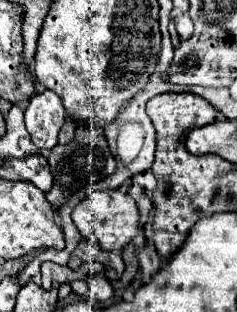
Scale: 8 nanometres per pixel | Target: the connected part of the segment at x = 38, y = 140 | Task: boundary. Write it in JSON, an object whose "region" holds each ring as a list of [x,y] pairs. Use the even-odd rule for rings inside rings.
{"region":[[[42,91],[30,97],[30,105],[26,109],[26,129],[38,149],[52,149],[58,143],[58,131],[64,121],[64,105],[54,91]]]}

